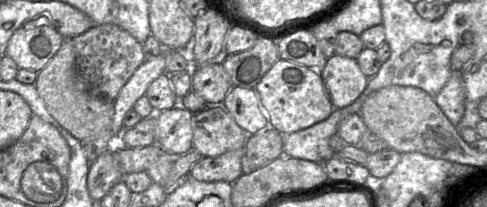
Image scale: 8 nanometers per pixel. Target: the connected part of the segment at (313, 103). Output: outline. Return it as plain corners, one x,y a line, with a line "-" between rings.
278,59
256,85
261,106
270,119
270,125
282,135
288,135
306,129
327,119
334,110
329,95
318,71
292,61

